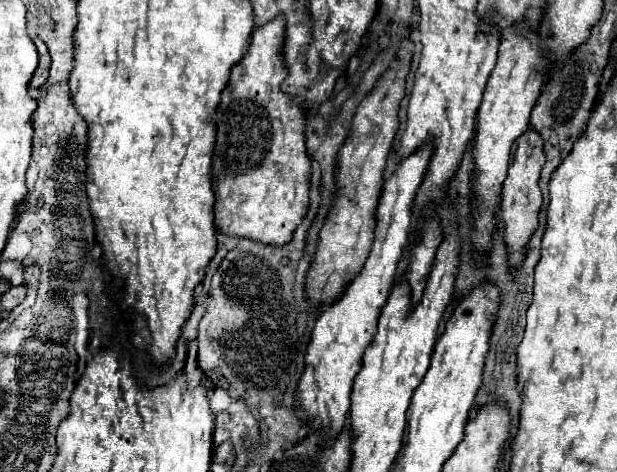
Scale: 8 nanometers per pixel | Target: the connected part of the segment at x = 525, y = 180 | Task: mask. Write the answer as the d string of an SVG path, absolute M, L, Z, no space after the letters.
M530 126L514 142L508 176L502 184L500 216L504 218L504 236L506 236L506 244L508 244L508 250L510 250L510 262L514 266L522 264L524 248L528 246L528 240L538 226L538 212L540 212L540 206L542 206L542 192L538 188L538 178L540 178L540 170L542 170L544 162L546 162L546 156L544 156L544 150L542 150L542 138L538 138L538 132Z

